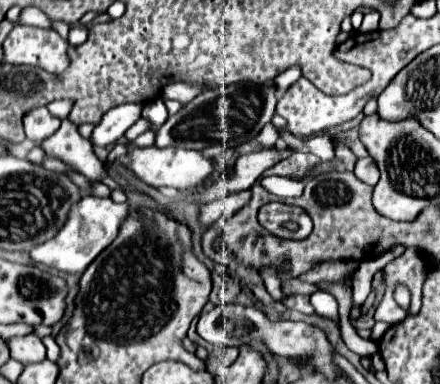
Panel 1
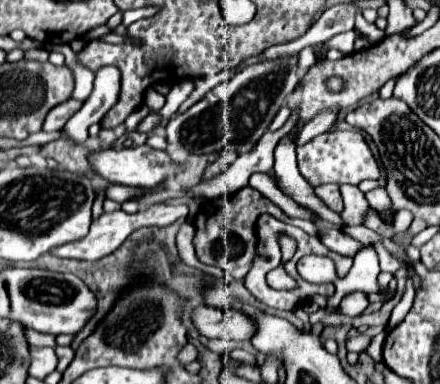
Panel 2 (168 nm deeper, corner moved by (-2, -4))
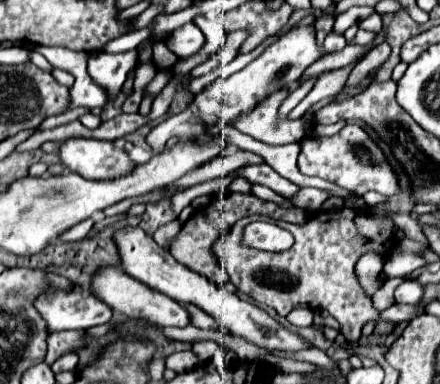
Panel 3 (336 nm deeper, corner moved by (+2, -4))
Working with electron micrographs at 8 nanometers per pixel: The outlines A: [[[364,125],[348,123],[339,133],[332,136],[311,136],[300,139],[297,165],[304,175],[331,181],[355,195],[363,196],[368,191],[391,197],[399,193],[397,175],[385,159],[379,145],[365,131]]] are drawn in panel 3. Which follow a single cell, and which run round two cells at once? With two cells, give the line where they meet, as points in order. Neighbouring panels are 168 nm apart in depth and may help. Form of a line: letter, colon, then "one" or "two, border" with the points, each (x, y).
A: one

